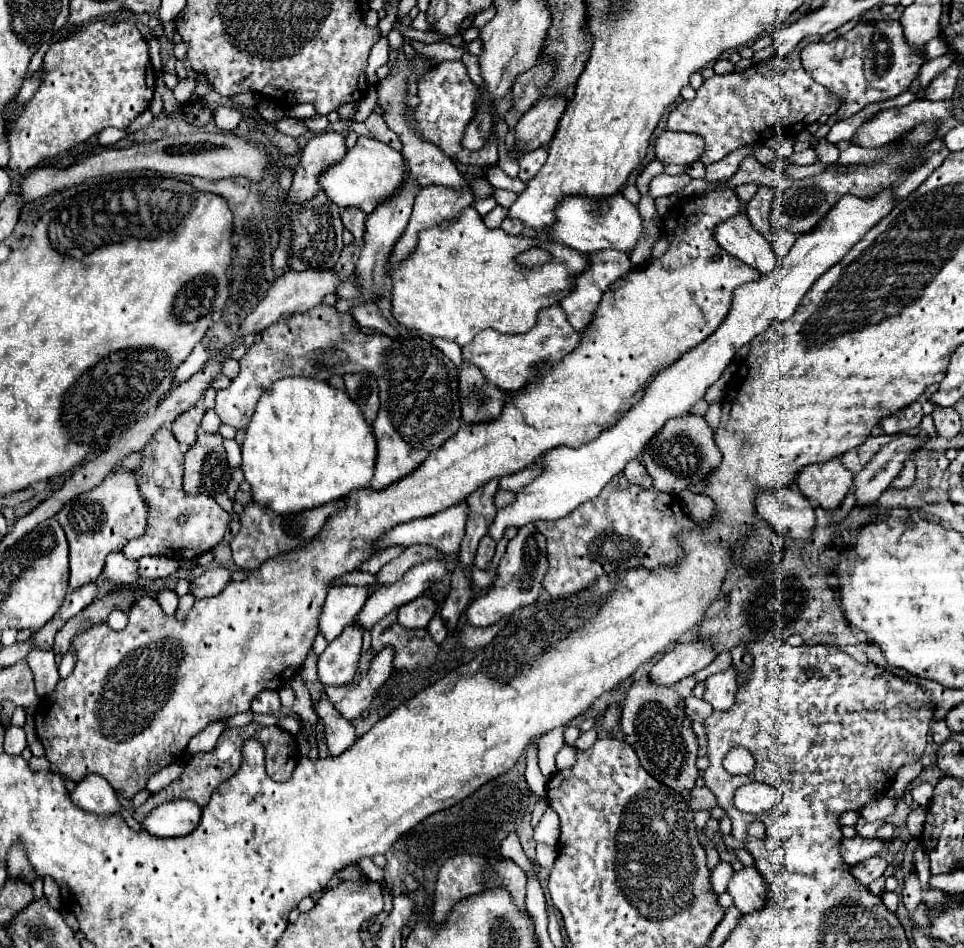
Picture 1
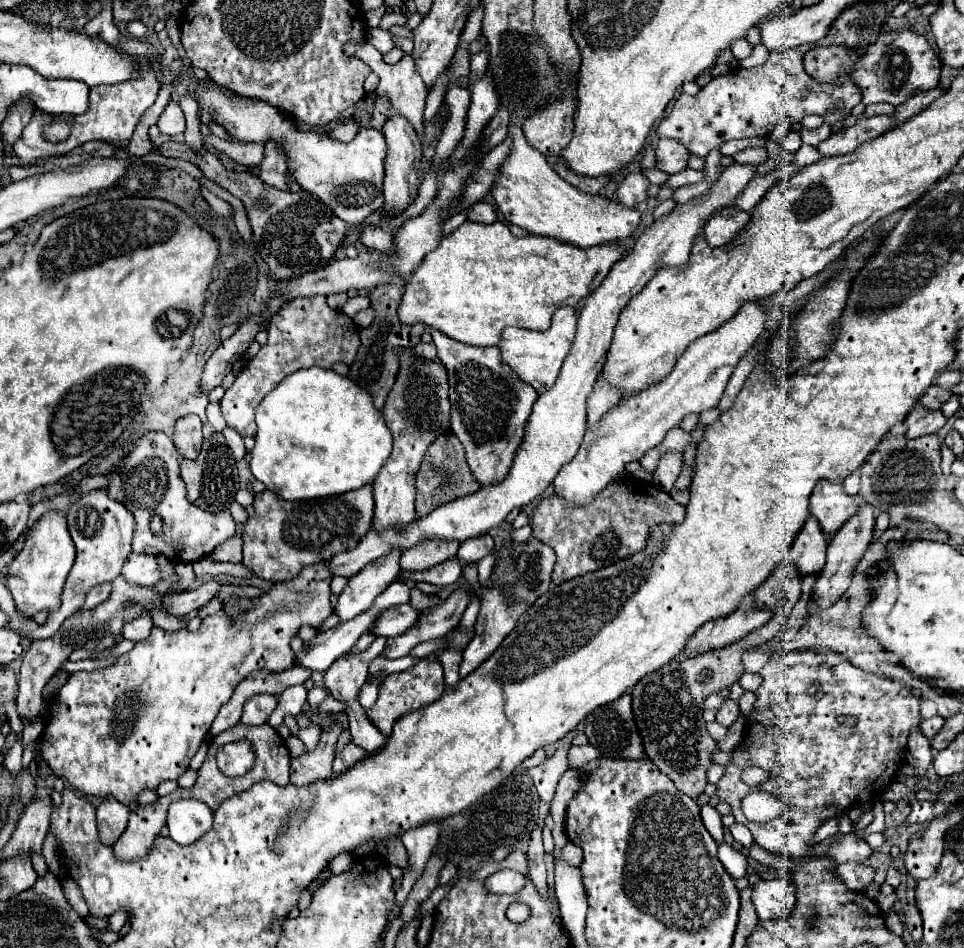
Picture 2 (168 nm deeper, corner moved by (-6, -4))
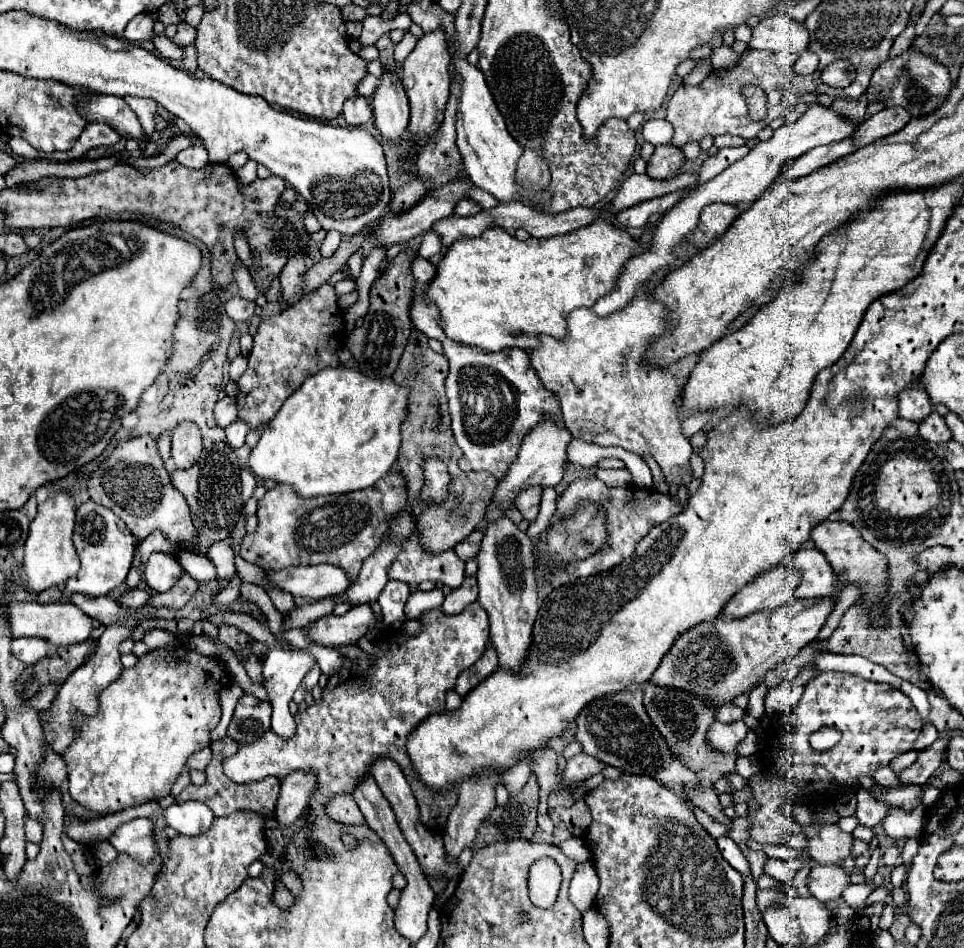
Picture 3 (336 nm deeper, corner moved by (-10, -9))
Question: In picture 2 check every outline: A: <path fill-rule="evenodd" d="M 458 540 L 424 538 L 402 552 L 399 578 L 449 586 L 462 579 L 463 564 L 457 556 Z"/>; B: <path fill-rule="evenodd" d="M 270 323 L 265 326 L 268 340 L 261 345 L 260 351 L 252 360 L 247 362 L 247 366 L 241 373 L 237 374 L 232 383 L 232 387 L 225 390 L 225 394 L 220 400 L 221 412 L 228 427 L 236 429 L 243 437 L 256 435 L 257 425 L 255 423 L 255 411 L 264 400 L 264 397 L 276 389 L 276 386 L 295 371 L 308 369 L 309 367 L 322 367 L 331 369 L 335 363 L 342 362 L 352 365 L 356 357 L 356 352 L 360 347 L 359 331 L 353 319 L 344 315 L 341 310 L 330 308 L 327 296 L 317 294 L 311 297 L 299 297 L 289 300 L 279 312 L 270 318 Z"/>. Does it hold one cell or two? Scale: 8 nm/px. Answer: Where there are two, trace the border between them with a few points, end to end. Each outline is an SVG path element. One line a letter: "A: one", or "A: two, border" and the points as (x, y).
A: two, border (456, 556), (447, 558), (423, 570), (401, 570)
B: one

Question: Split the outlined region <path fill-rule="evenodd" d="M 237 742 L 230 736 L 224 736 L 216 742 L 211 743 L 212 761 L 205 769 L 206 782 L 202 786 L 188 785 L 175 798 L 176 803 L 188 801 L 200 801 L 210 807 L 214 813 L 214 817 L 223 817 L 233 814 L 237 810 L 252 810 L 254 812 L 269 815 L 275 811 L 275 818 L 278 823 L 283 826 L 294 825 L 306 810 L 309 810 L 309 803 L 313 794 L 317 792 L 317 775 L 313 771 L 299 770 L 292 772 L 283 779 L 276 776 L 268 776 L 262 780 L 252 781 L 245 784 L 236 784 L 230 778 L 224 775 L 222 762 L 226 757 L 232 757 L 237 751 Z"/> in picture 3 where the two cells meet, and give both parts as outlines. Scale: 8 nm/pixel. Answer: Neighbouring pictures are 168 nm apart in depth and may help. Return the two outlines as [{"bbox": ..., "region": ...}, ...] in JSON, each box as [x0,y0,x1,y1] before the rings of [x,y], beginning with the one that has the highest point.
[{"bbox":[175,736,281,817],"region":[[[224,736],[216,742],[211,743],[212,748],[212,761],[205,769],[206,782],[202,786],[188,785],[182,792],[175,798],[176,803],[188,801],[200,801],[210,807],[214,813],[214,817],[223,817],[233,814],[237,810],[252,810],[254,812],[269,815],[275,811],[277,798],[280,795],[281,779],[276,776],[268,776],[262,780],[252,781],[245,784],[236,784],[230,778],[224,775],[222,762],[226,757],[232,757],[233,753],[237,751],[237,742],[230,736]]]},{"bbox":[275,770,317,826],"region":[[[299,770],[281,779],[280,795],[275,806],[275,818],[283,826],[294,825],[317,792],[317,775],[313,771]]]}]

